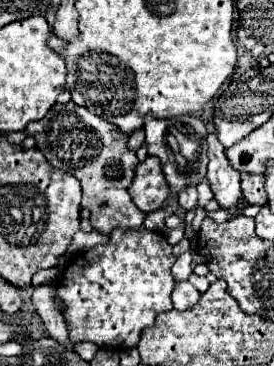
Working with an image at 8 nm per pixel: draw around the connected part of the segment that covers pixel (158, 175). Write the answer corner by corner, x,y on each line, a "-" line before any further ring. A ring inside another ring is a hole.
148,156
144,162
138,164
130,194
140,210
154,212
162,208
164,200
170,196
170,184
166,182
162,162
156,156

